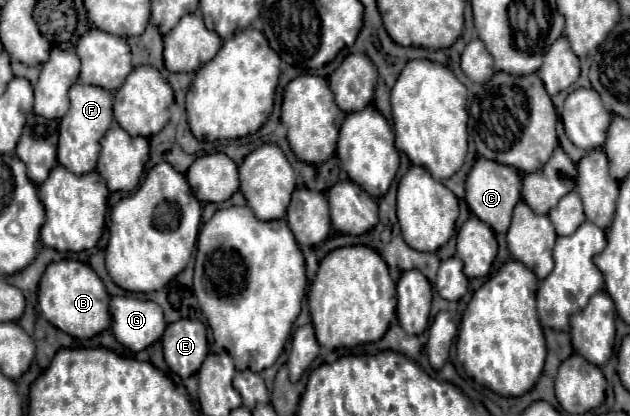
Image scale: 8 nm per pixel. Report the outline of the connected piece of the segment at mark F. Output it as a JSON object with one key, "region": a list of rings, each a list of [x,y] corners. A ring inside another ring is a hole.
{"region":[[[76,82],[70,90],[70,110],[60,120],[60,140],[58,140],[58,162],[72,170],[74,174],[86,174],[96,168],[100,138],[112,124],[112,94],[100,90],[100,86],[84,86]]]}

